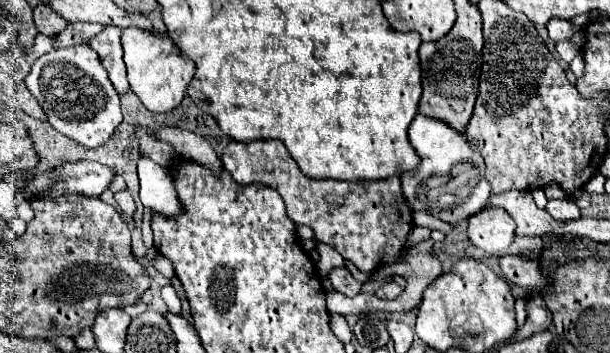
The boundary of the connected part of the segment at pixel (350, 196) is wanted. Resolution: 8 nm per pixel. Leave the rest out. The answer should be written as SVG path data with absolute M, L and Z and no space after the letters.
M255 139L245 143L231 141L223 149L221 161L237 183L245 185L247 181L255 181L279 191L289 219L311 227L315 241L331 245L359 271L371 273L381 265L393 263L401 255L413 219L411 209L401 195L399 177L393 175L379 181L309 179L301 173L279 139Z

